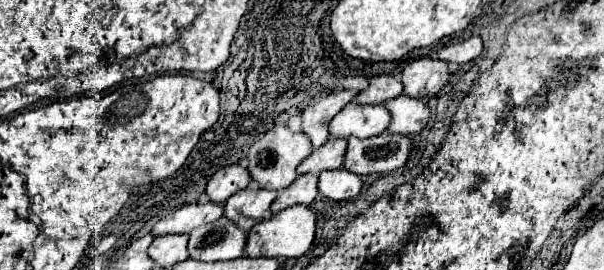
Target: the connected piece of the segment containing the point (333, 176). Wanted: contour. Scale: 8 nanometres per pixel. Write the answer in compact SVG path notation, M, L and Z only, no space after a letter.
M345 169L335 171L321 171L319 173L319 191L335 201L353 199L361 191L361 179L355 173L349 173Z

